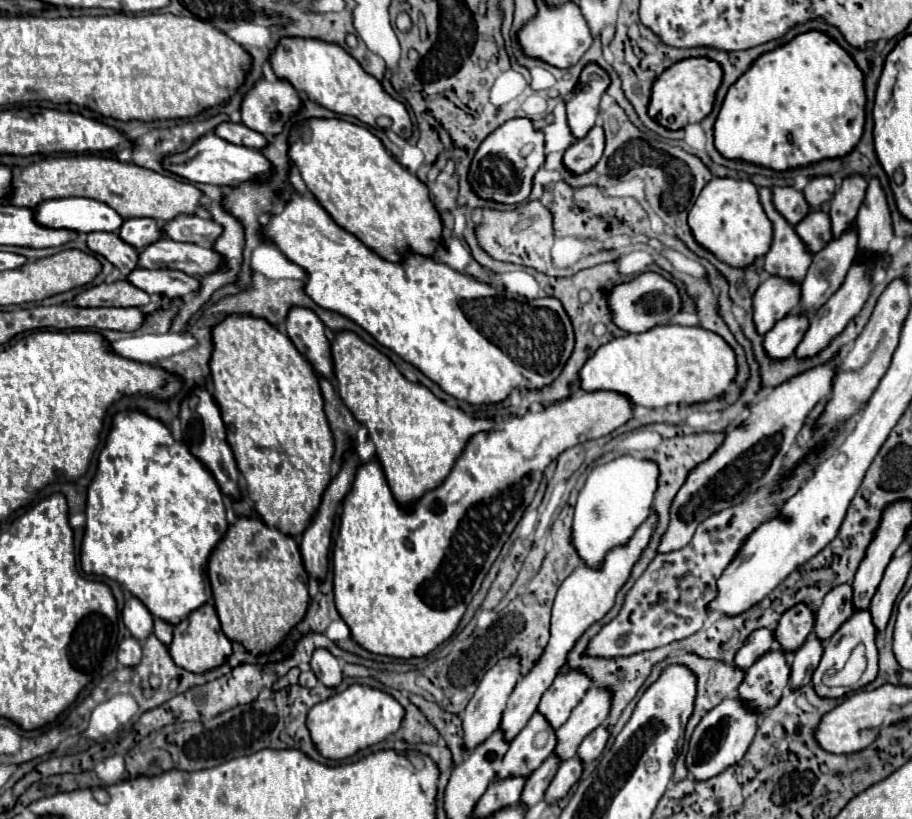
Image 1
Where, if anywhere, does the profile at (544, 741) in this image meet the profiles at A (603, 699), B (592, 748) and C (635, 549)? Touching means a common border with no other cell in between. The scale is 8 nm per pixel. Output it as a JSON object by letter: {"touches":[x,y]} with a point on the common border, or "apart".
{"A":{"touches":[556,740]},"B":"apart","C":{"touches":[523,726]}}

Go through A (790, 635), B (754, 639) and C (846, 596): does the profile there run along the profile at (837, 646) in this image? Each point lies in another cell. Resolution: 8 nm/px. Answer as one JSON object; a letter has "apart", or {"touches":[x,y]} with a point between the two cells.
{"A":"apart","B":"apart","C":{"touches":[840,625]}}

